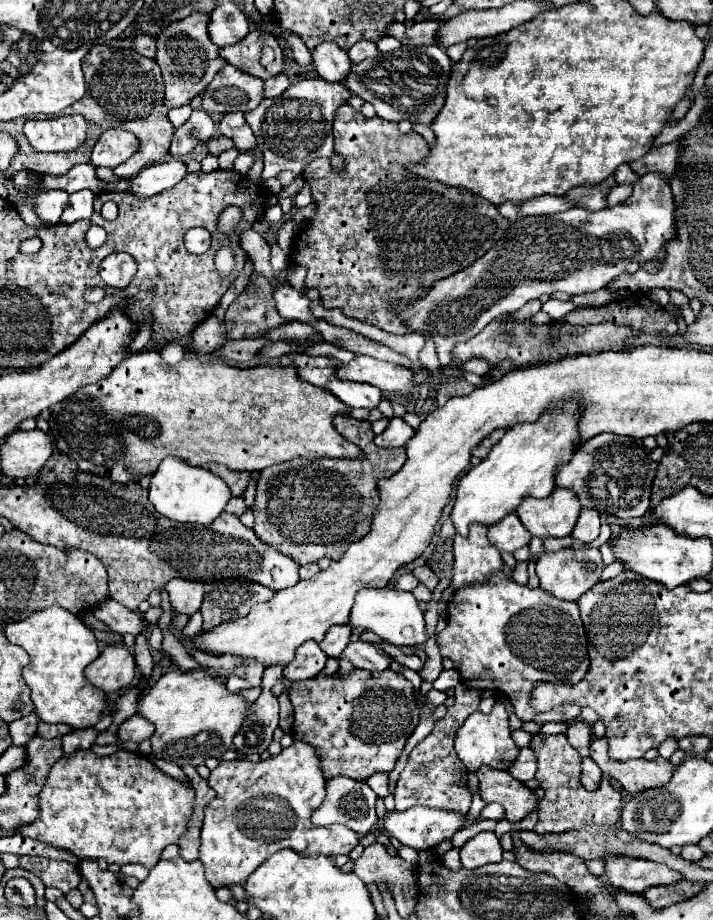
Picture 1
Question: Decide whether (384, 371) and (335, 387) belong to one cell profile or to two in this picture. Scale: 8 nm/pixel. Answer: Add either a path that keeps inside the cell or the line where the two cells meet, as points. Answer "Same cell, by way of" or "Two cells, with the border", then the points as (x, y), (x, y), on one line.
Two cells, with the border (335, 377), (347, 381), (351, 380), (352, 382), (357, 383), (371, 384), (373, 387), (379, 388), (383, 392)

